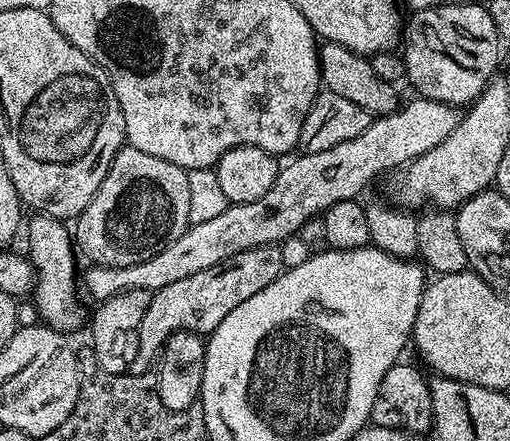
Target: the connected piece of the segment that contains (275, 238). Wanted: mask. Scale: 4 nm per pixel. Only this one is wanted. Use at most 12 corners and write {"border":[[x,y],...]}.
{"border":[[421,95],[356,139],[283,164],[152,259],[94,265],[101,303],[278,245],[384,169],[432,151],[463,110]]}

